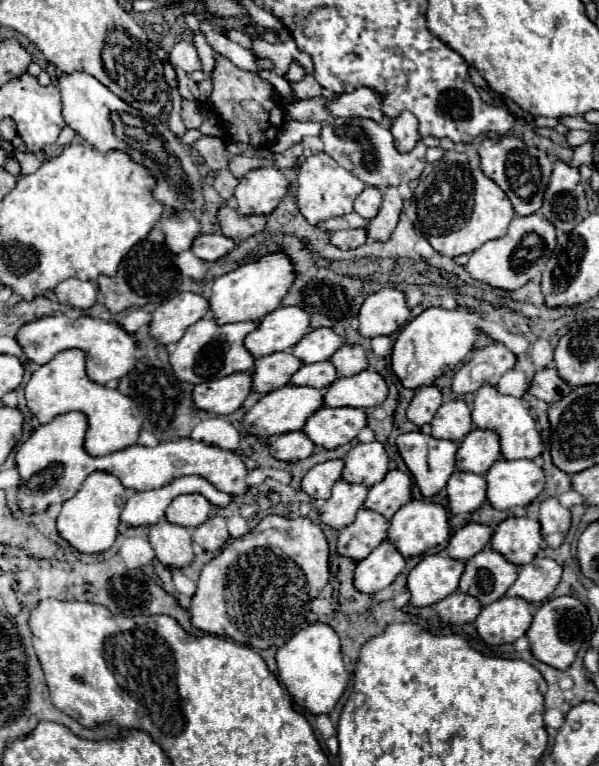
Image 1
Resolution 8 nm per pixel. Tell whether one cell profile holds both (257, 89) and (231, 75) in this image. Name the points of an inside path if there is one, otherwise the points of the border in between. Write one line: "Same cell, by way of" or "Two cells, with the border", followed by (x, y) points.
Same cell, by way of (259, 93), (237, 85)

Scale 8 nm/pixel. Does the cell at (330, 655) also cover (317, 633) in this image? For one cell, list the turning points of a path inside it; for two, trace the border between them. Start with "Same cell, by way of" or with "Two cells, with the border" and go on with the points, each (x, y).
Same cell, by way of (330, 643)

